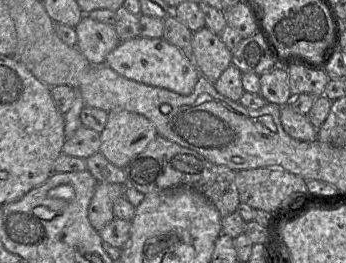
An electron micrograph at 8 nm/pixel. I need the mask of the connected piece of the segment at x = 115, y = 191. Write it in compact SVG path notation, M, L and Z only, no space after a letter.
M98 182L88 207L88 219L97 231L100 231L114 217L115 201L124 195L124 185Z

